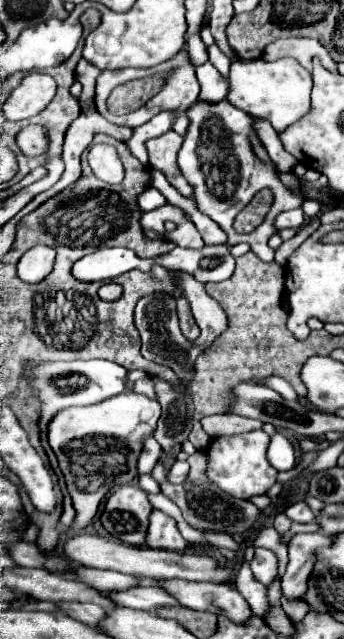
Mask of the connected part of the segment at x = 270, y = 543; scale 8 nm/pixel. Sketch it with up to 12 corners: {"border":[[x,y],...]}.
{"border":[[264,527],[254,547],[264,547],[278,557],[278,575],[282,577],[288,565],[286,547],[272,527]]}

